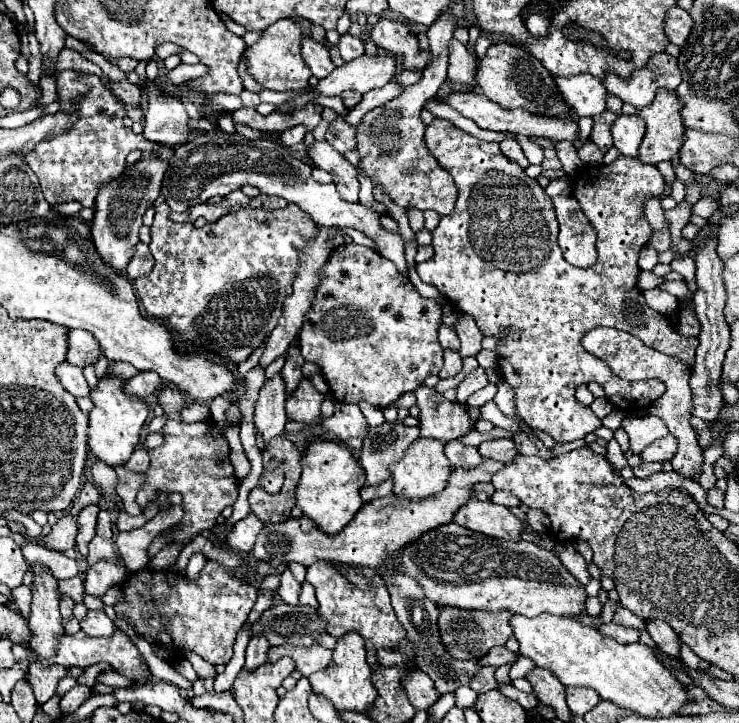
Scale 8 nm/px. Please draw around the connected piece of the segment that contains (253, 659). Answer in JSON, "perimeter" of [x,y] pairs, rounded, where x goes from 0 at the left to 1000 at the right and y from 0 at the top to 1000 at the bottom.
{"perimeter":[[[344,878],[336,889],[336,898],[333,898],[333,925],[346,925],[349,920],[360,917],[360,906],[363,906],[363,898],[365,898],[365,889],[357,878]]]}

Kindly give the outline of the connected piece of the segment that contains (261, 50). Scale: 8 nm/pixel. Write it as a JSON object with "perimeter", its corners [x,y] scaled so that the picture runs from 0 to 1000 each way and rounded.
{"perimeter":[[[382,26],[363,37],[352,54],[330,71],[333,93],[336,101],[360,123],[373,123],[373,126],[390,126],[390,123],[410,123],[418,119],[418,109],[422,101],[409,82],[409,48],[421,50],[428,58],[437,61],[441,55],[441,41],[429,33],[411,40],[395,26]]]}

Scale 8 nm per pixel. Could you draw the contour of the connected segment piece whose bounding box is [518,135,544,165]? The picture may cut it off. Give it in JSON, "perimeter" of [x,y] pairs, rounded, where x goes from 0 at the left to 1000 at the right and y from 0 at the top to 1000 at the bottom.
{"perimeter":[[[701,187],[701,195],[712,214],[713,220],[720,225],[720,228],[733,228],[733,220],[736,220],[736,209],[720,195],[714,195],[713,189],[706,189]]]}

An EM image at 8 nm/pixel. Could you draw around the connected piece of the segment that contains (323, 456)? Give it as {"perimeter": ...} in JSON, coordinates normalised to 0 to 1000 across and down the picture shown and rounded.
{"perimeter":[[[425,604],[411,632],[406,635],[409,643],[409,660],[401,676],[401,698],[411,707],[414,715],[419,715],[430,729],[441,737],[457,737],[468,723],[484,710],[484,704],[493,698],[487,690],[487,676],[493,674],[495,657],[487,646],[487,640],[476,632],[476,627],[452,610],[444,610],[438,604]]]}

